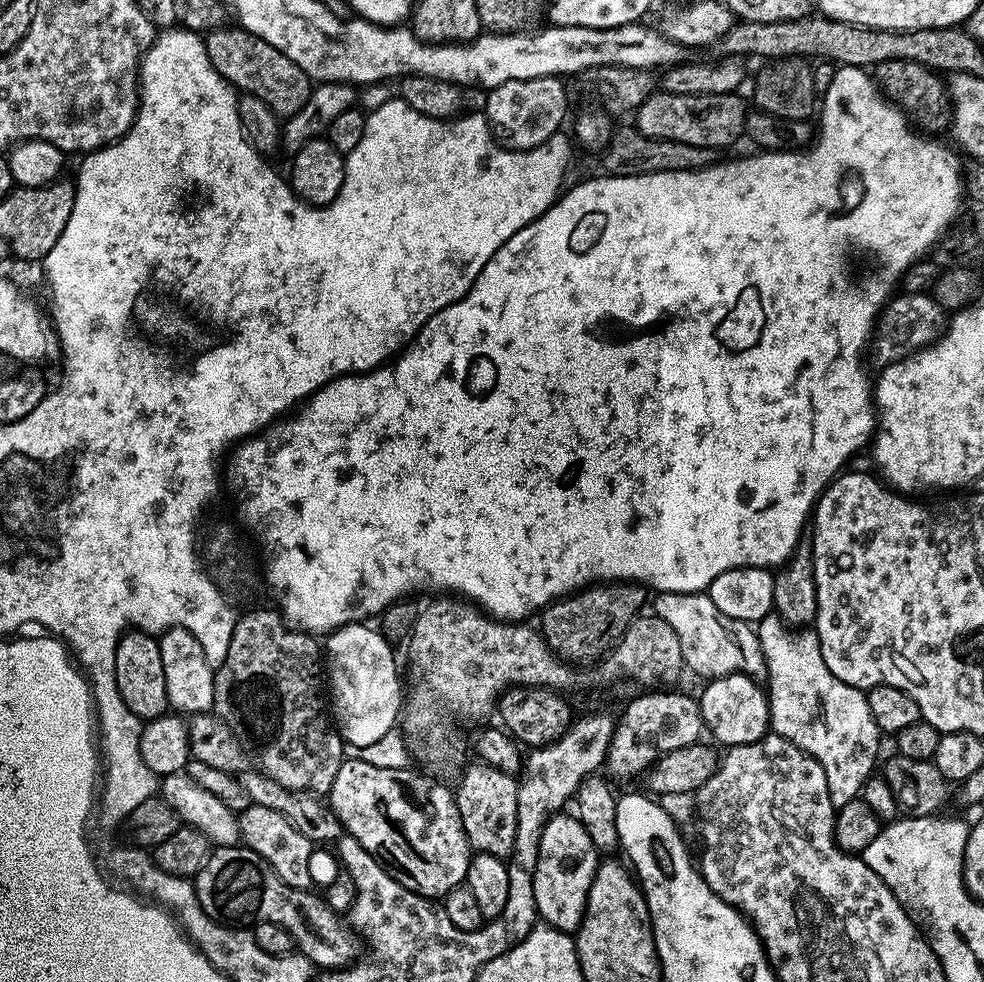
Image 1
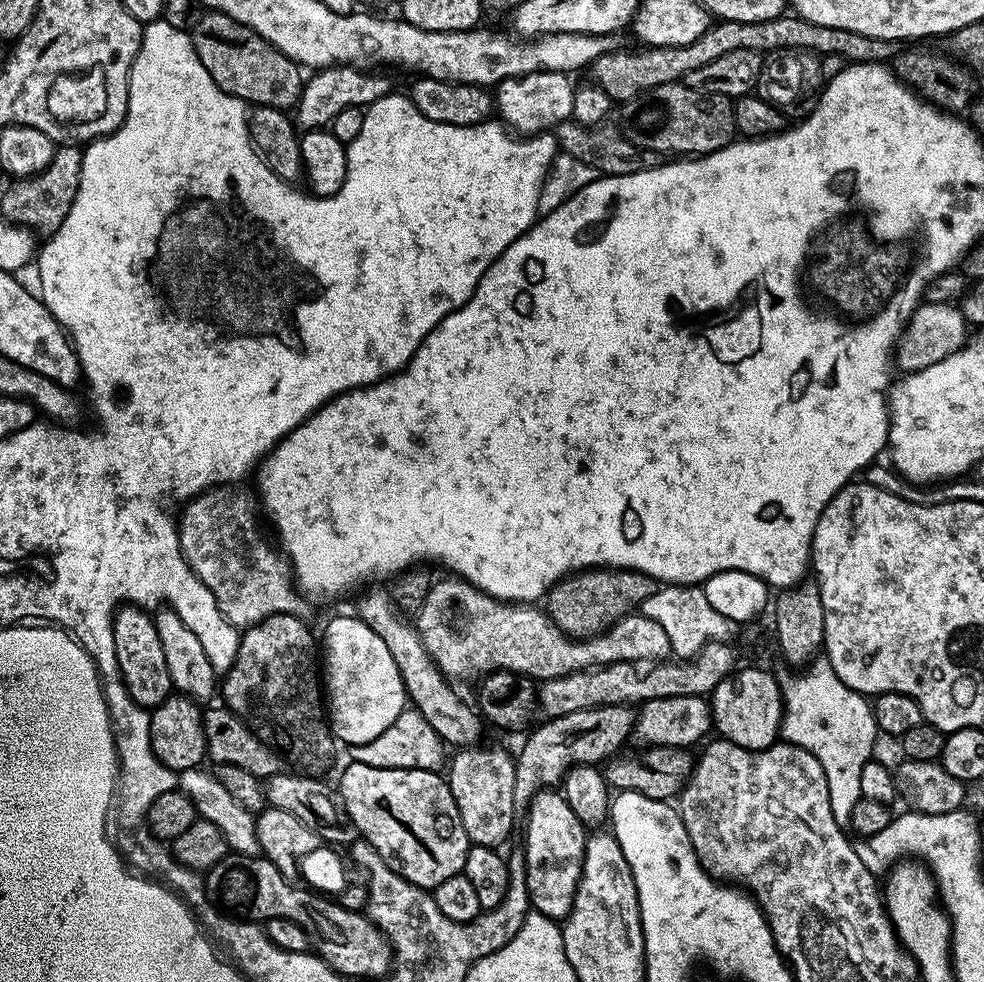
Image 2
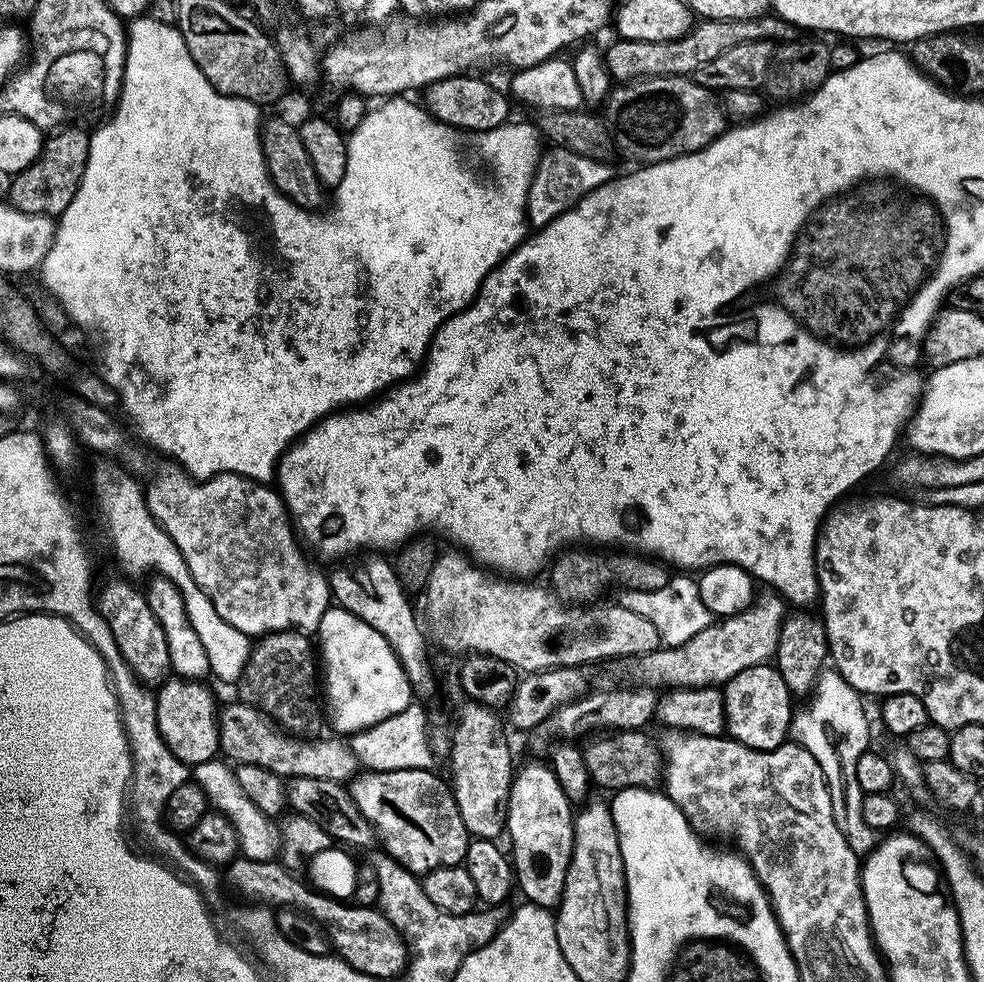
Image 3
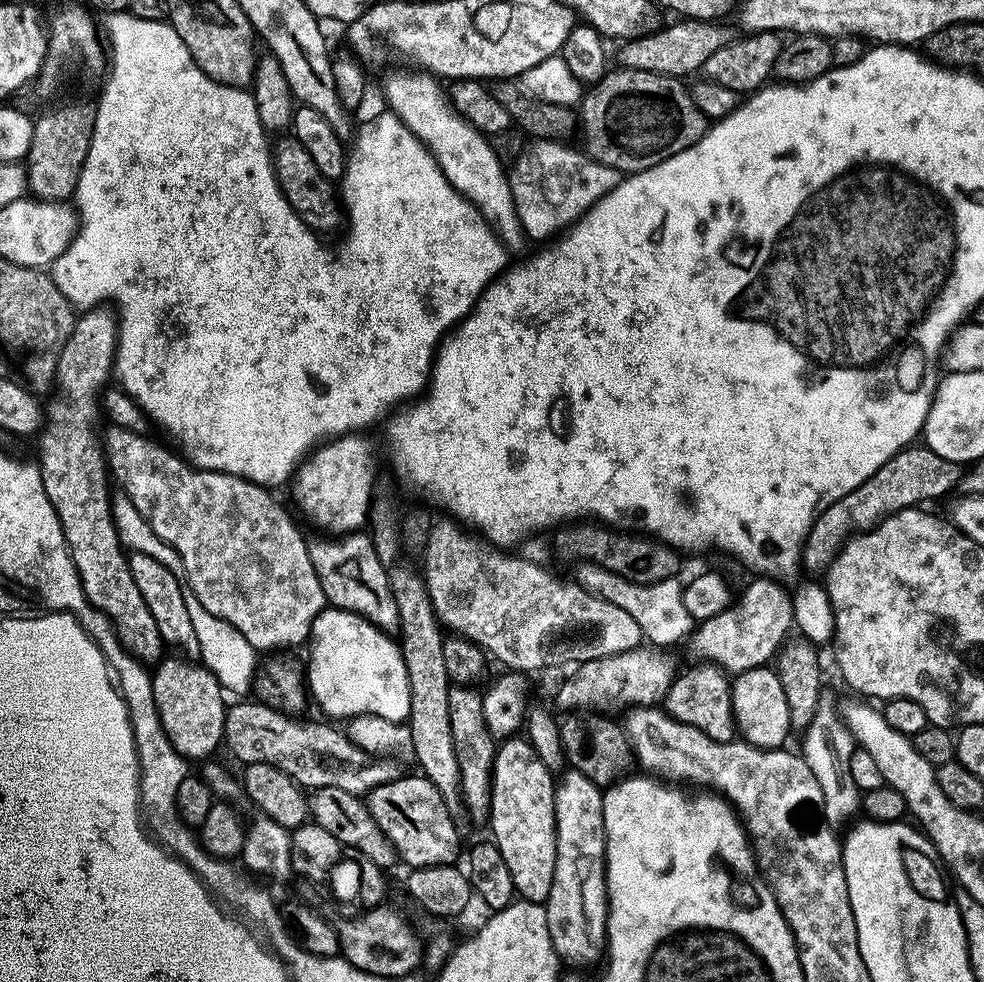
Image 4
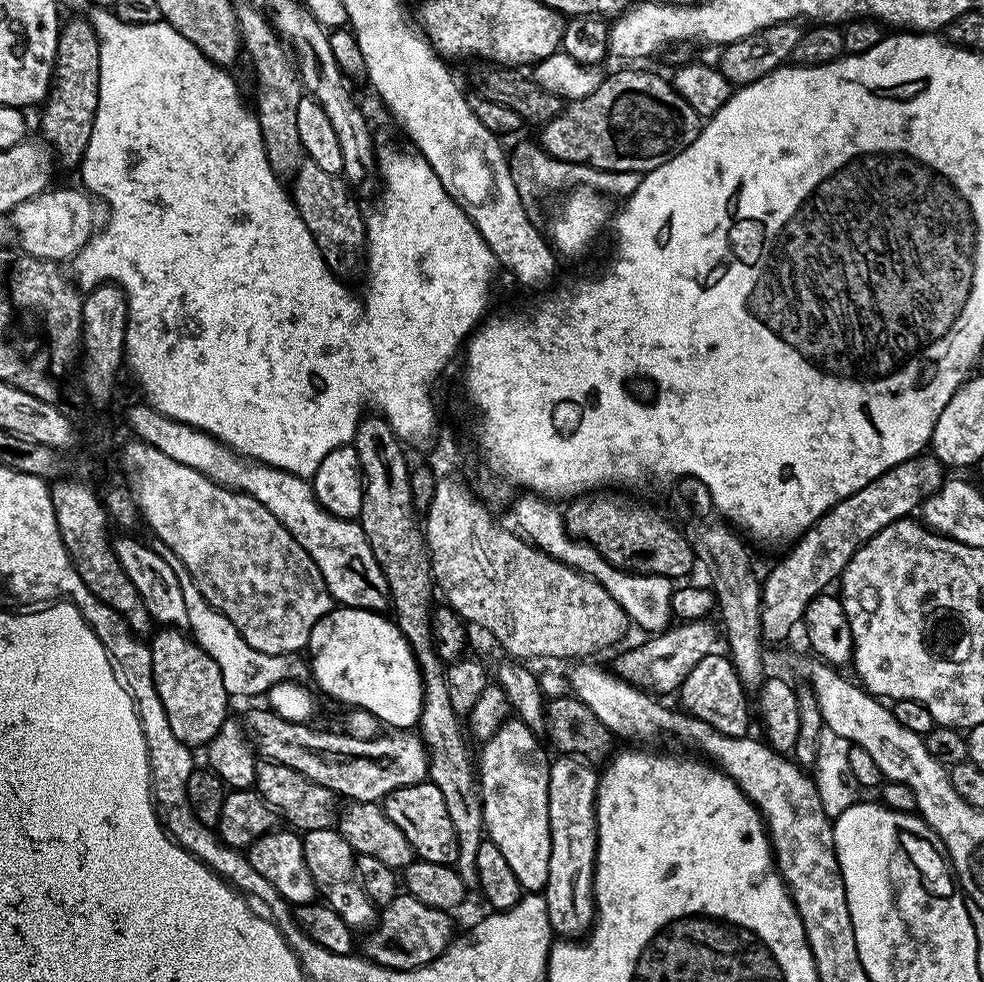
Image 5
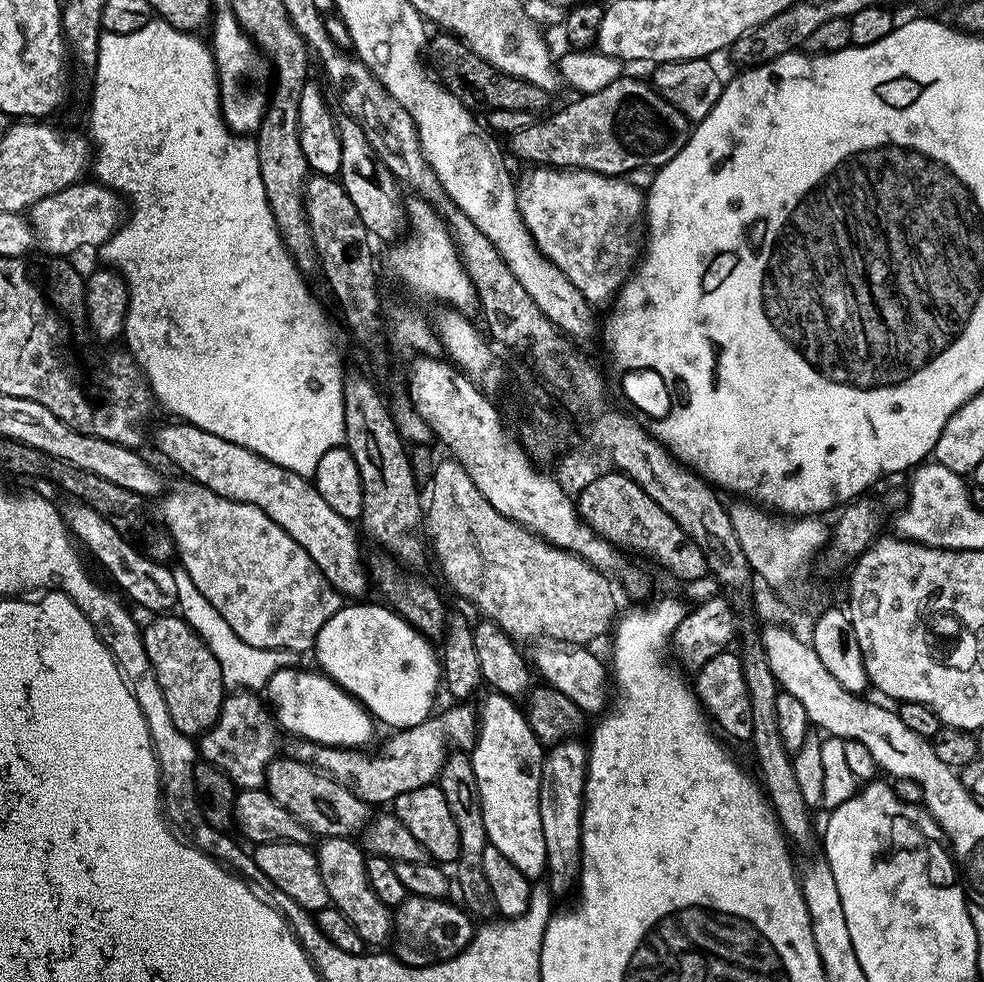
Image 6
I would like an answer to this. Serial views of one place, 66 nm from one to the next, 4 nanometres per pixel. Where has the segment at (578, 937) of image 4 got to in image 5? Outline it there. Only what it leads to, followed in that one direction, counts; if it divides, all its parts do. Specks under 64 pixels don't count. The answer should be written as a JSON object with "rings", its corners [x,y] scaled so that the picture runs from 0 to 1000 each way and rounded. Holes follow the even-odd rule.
{"rings":[[[569,768],[558,777],[559,890],[553,903],[559,943],[569,955],[589,955],[601,946],[606,932],[602,895],[606,889],[606,800],[608,786],[599,775]]]}

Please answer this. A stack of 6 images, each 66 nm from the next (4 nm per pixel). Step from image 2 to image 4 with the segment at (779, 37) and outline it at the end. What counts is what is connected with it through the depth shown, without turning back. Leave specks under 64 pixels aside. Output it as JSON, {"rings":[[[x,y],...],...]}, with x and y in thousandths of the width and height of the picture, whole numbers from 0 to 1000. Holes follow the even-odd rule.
{"rings":[[[696,19],[694,22],[687,23],[691,24],[683,24],[672,33],[660,32],[658,35],[631,44],[634,46],[630,49],[629,68],[699,79],[702,73],[710,74],[714,70],[717,59],[722,59],[722,55],[734,51],[734,47],[738,47],[746,40],[746,33],[743,33],[736,22]]]}

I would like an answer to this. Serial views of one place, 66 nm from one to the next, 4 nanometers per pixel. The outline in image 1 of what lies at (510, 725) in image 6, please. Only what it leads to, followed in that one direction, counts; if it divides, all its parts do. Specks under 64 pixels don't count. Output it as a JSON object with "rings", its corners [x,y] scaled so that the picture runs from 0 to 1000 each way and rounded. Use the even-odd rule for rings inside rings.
{"rings":[[[565,829],[554,837],[547,862],[546,885],[543,886],[543,919],[545,920],[546,934],[556,944],[566,945],[568,949],[584,950],[589,944],[589,936],[593,934],[593,924],[600,910],[600,902],[604,898],[604,890],[608,879],[608,869],[600,857],[600,849],[585,834],[584,830]]]}

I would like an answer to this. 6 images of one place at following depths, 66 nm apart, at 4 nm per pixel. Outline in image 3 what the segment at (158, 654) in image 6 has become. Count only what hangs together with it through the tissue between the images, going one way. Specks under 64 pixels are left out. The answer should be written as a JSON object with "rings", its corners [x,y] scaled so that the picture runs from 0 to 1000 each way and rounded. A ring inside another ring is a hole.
{"rings":[[[172,690],[157,705],[161,743],[165,747],[165,756],[173,760],[173,768],[177,768],[177,772],[181,772],[186,778],[192,780],[221,773],[224,766],[222,735],[220,734],[222,716],[220,717],[211,699],[210,696],[201,692]]]}

